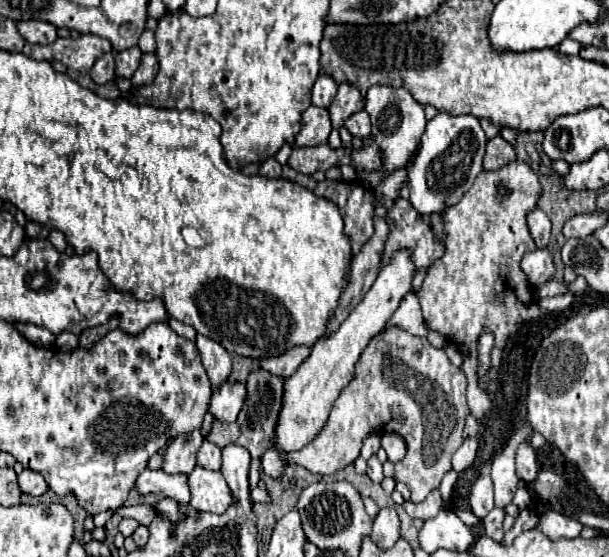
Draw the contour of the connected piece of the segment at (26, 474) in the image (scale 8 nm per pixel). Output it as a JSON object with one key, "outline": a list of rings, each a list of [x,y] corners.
{"outline":[[[24,470],[18,476],[18,486],[24,494],[30,494],[30,496],[42,496],[48,490],[44,476],[38,472],[32,472],[32,470]]]}

